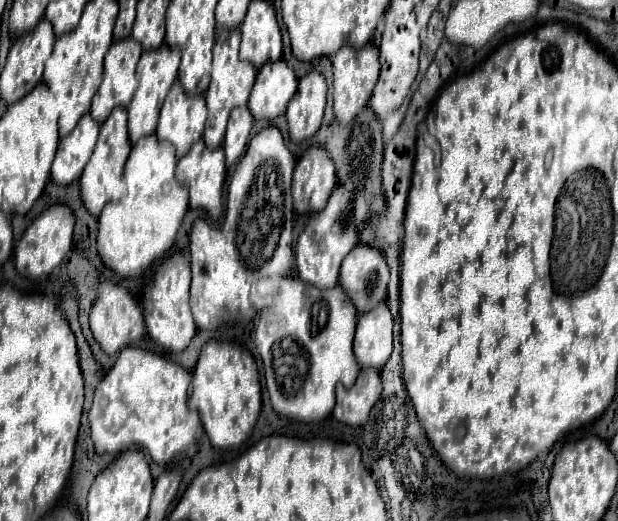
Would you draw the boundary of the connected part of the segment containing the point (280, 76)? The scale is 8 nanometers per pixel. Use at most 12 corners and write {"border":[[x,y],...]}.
{"border":[[284,60],[266,62],[248,108],[256,120],[286,112],[298,80]]}

